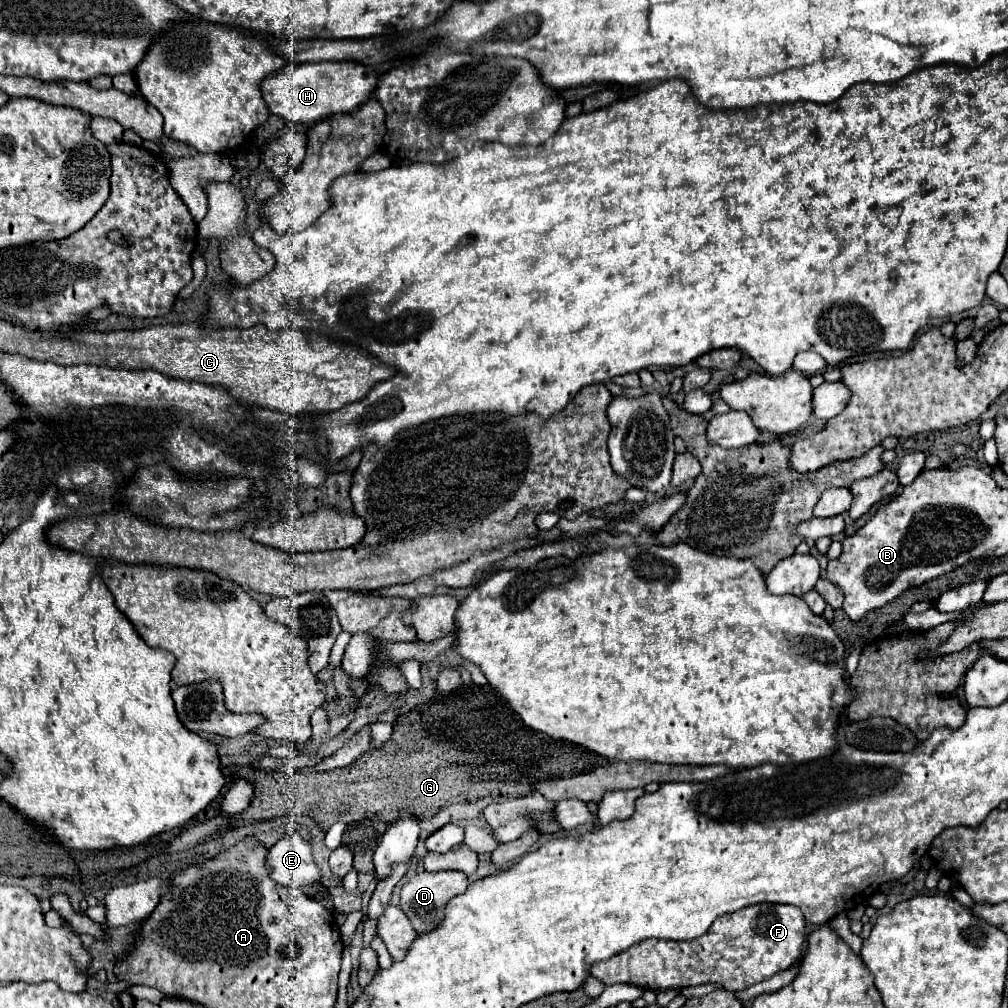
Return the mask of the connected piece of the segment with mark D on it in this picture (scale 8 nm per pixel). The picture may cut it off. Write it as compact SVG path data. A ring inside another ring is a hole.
M440 871L440 873L418 873L414 875L400 893L400 907L404 909L404 913L408 915L408 919L412 921L414 929L418 933L428 933L432 929L436 929L440 925L440 921L444 919L442 909L446 907L448 899L464 893L468 887L468 877L462 871Z

